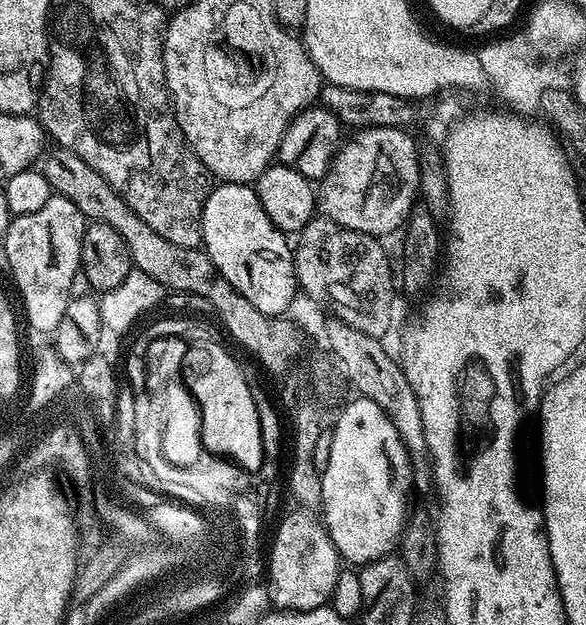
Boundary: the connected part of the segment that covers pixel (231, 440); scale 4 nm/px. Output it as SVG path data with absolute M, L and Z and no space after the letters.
M203 343L200 347L191 345L185 353L182 379L199 410L204 449L230 460L246 472L258 472L263 466L261 429L257 421L257 405L253 405L253 393L249 393L241 363L215 343Z

